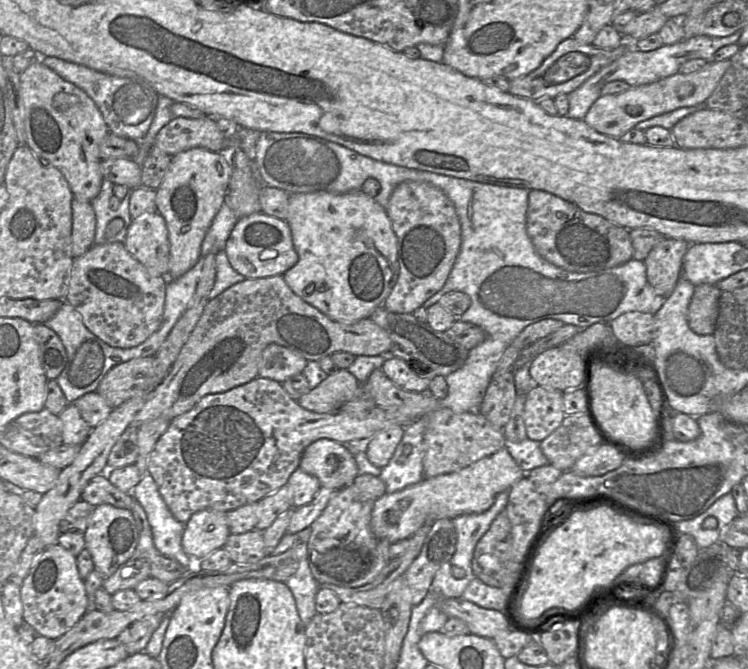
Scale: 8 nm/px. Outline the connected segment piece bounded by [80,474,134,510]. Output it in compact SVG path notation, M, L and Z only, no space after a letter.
M99 474L84 487L80 499L95 507L101 504L109 504L116 508L130 510L134 498L131 493L116 488L108 480L106 474Z

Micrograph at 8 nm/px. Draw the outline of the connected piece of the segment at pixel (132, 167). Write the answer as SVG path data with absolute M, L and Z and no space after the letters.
M104 159L100 163L103 179L114 185L124 185L129 189L141 186L142 168L132 159Z

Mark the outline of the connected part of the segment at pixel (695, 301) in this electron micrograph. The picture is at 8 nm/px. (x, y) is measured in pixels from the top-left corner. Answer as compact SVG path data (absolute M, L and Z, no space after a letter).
M701 284L695 291L688 307L688 325L698 335L712 335L719 312L722 292L716 285Z

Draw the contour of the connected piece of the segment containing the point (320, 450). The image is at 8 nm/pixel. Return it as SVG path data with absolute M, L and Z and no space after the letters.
M329 439L310 444L302 454L299 467L316 477L321 487L332 490L352 485L359 475L355 456L346 445Z

